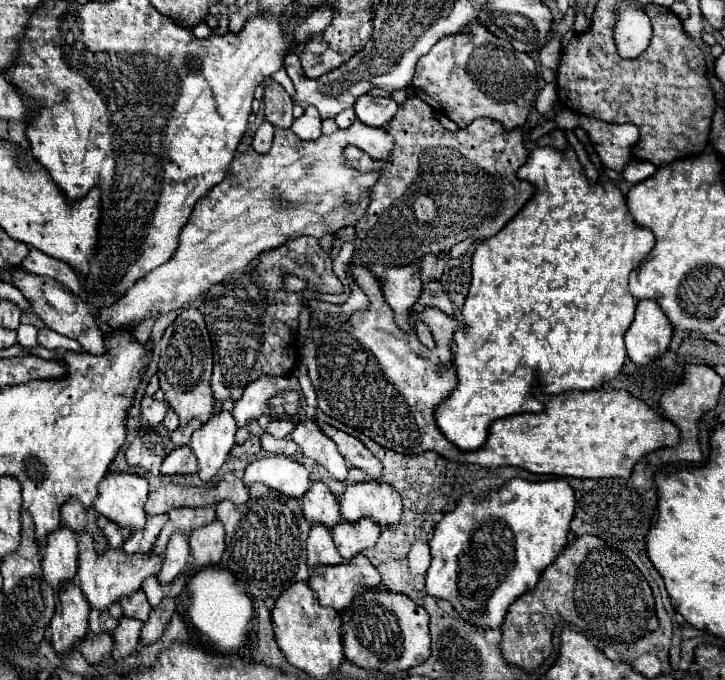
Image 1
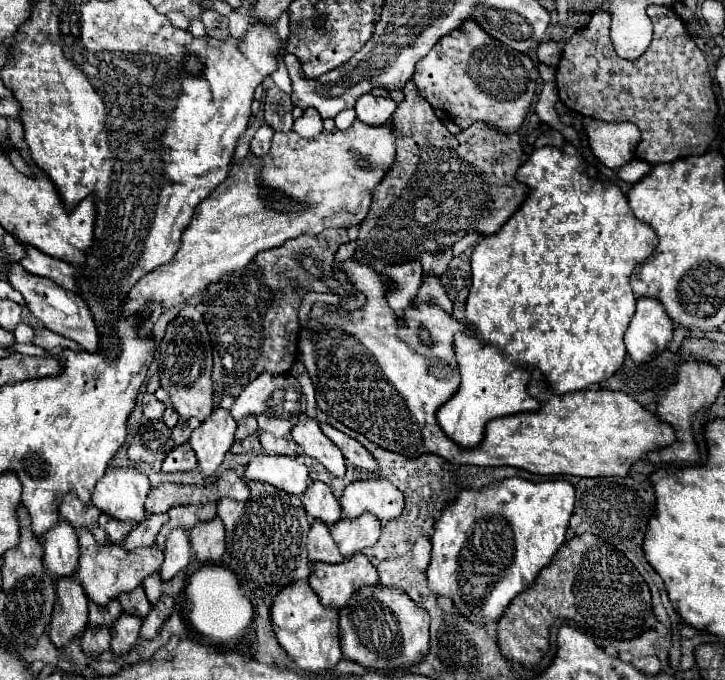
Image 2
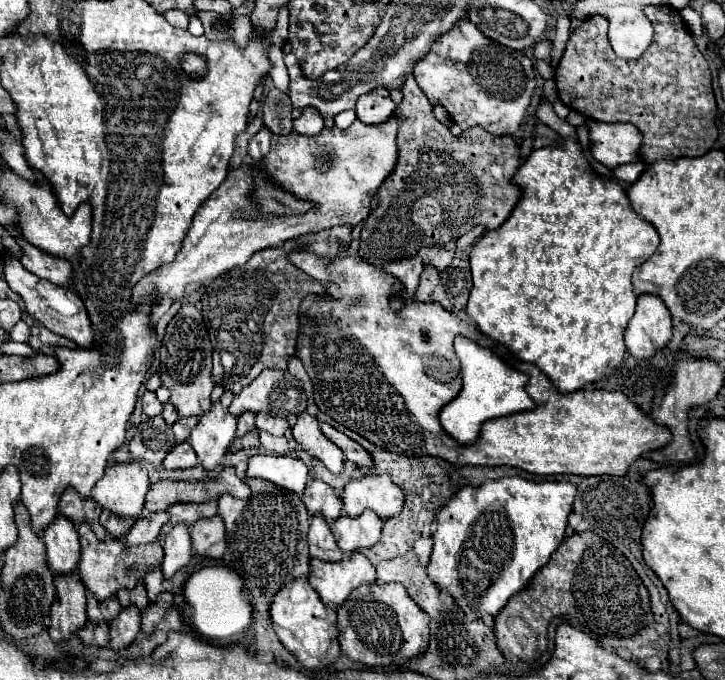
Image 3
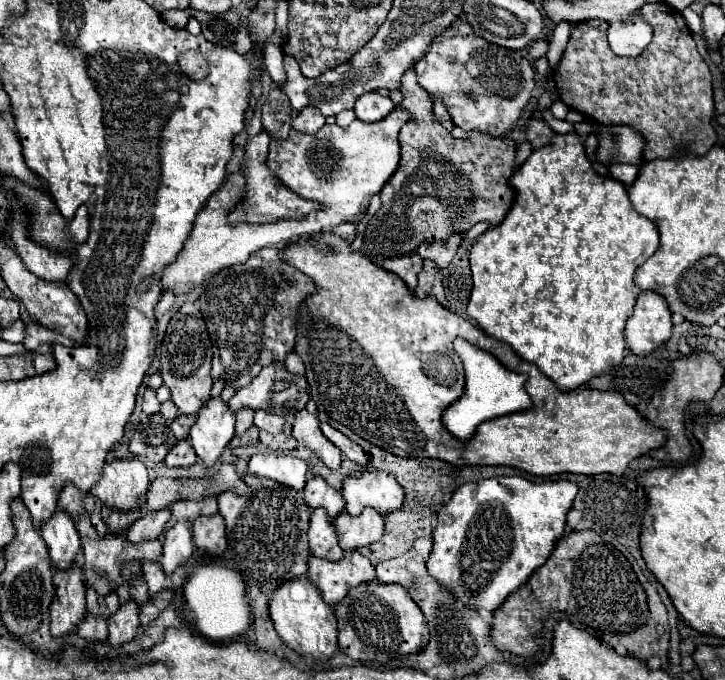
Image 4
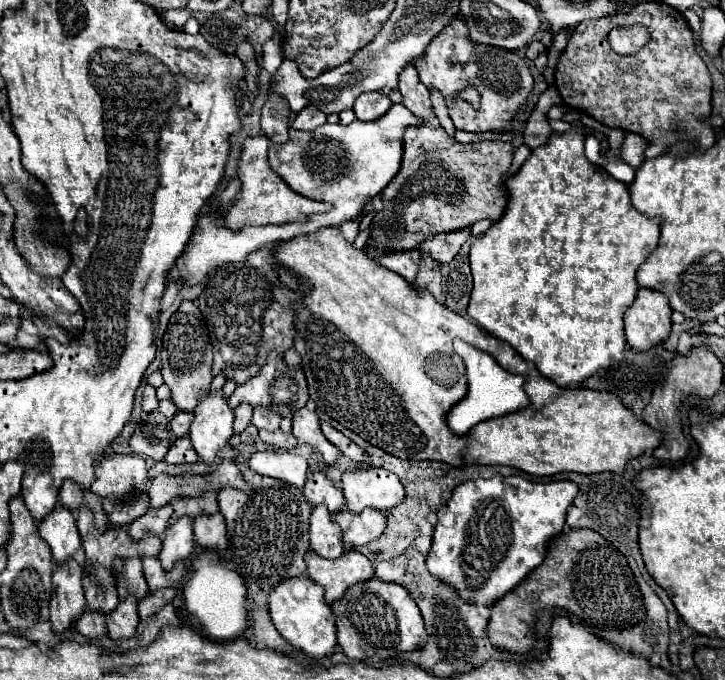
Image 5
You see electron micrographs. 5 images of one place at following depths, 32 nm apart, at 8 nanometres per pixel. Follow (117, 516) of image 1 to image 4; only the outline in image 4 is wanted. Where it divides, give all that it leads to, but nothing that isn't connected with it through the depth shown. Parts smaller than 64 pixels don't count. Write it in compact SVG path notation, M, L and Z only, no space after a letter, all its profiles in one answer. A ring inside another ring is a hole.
M112 460L106 462L104 474L92 486L90 494L118 512L136 512L142 506L148 486L150 480L142 460Z

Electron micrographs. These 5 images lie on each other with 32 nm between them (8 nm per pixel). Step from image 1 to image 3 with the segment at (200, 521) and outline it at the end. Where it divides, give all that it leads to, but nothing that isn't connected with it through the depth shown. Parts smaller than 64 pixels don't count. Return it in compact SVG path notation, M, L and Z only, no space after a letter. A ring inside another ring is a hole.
M210 500L206 504L174 504L168 508L170 512L170 522L162 526L162 532L158 536L158 542L162 544L166 534L176 526L176 524L194 524L200 518L212 518L216 516L216 500Z

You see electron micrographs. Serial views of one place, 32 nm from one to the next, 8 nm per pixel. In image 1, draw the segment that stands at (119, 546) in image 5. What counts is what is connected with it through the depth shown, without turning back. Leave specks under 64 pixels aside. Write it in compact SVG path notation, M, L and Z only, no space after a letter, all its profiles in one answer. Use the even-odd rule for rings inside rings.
M86 532L78 534L78 574L76 574L78 576L78 584L80 584L88 604L92 608L100 610L100 612L106 612L114 602L120 602L122 598L132 596L134 592L138 592L142 582L146 578L150 578L150 576L156 576L160 572L160 568L162 568L162 558L154 558L152 554L134 554L134 556L128 556L122 550L106 550L102 556L98 556L96 550L94 550L90 534L86 534Z

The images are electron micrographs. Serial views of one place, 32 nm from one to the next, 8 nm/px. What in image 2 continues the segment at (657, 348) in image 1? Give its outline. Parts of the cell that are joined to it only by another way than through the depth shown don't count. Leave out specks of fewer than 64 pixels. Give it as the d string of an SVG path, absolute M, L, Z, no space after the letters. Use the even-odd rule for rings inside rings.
M640 298L636 314L624 334L628 356L634 362L650 362L668 348L674 324L662 304L654 298Z

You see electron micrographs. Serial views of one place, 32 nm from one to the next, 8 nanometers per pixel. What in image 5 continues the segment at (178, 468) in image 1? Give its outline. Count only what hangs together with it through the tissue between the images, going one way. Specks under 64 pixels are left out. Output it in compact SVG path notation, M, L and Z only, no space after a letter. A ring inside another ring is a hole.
M178 438L176 444L166 454L168 464L194 464L196 460L198 456L190 444L190 438Z

